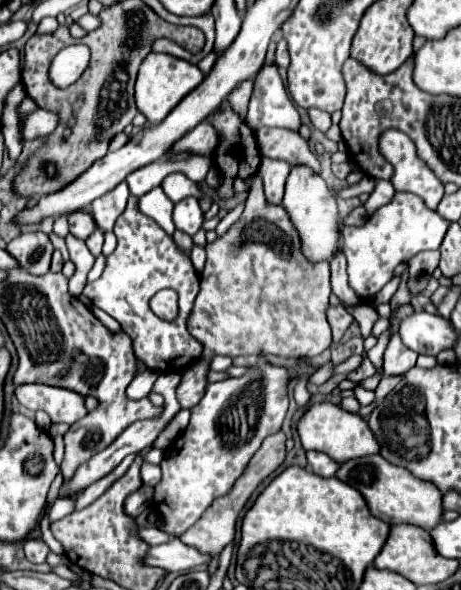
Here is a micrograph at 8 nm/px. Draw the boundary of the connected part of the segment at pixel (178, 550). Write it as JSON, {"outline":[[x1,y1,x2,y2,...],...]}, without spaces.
{"outline":[[179,538,153,546,153,550,147,552,145,562,151,566,161,566,167,572,183,572,199,564,207,564,211,560,209,554,201,554,199,550,193,550,191,546,183,546]]}

